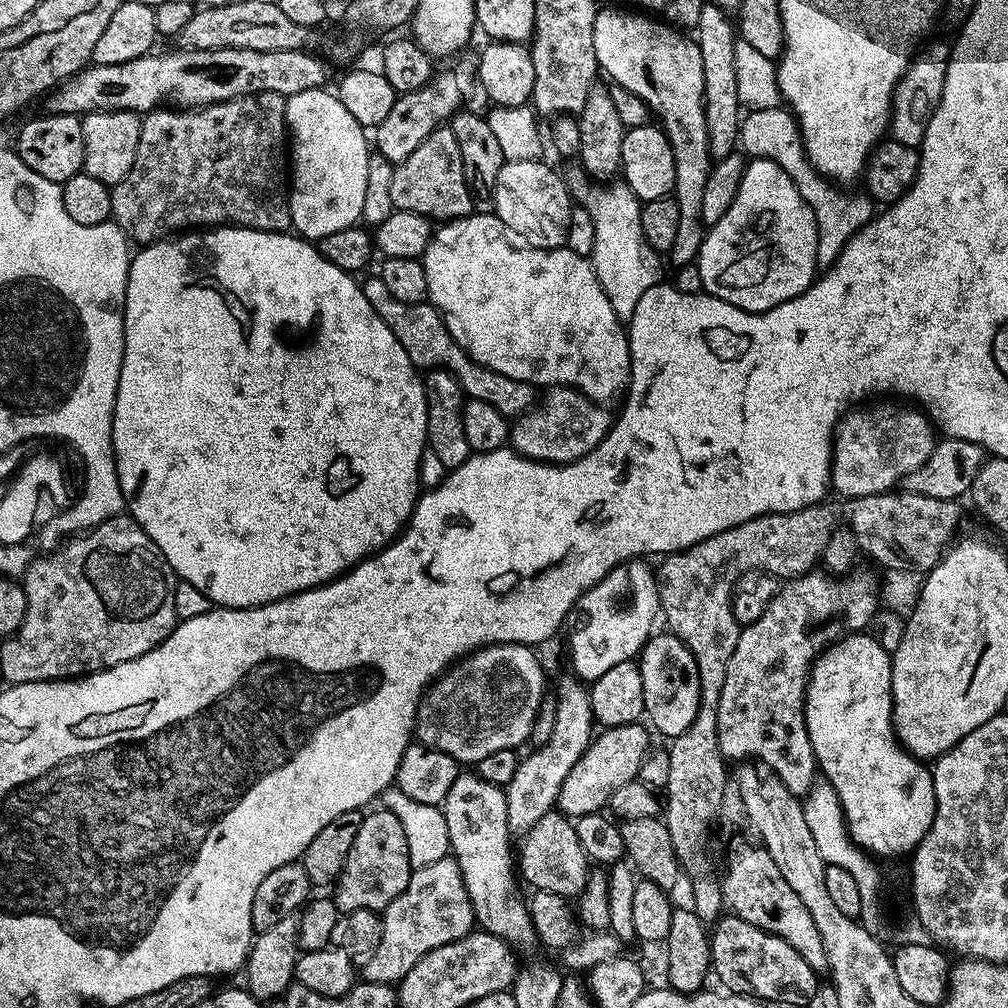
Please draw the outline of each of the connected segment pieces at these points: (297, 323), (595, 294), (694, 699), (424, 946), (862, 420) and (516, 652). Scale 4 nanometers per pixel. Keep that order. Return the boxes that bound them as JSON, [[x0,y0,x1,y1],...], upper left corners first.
[[112,226,428,608],[422,214,632,402],[638,634,700,738],[360,856,476,984],[831,402,934,498],[415,644,544,766]]

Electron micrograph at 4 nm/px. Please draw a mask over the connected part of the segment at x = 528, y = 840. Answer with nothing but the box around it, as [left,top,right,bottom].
[518,810,590,898]

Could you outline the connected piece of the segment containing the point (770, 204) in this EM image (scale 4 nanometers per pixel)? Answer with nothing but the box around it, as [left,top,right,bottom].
[698,159,818,312]

